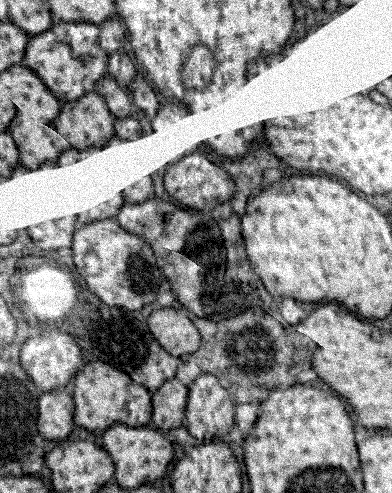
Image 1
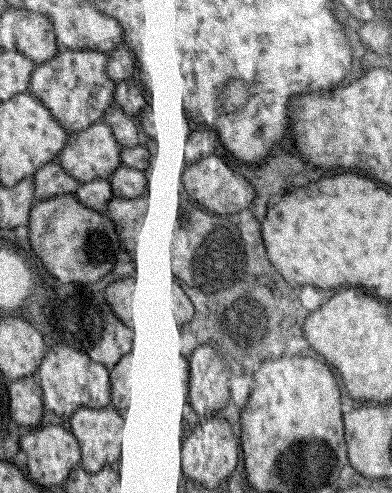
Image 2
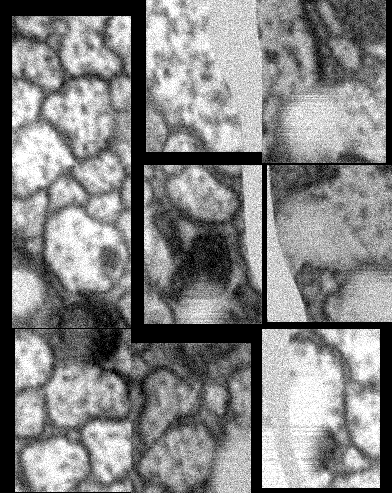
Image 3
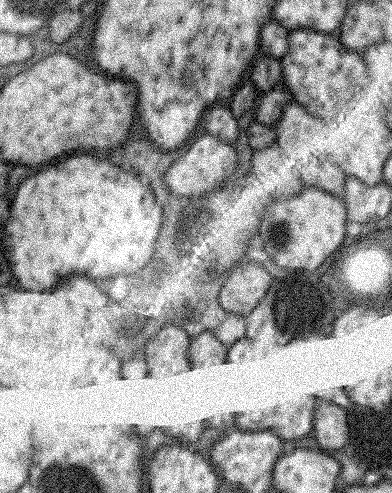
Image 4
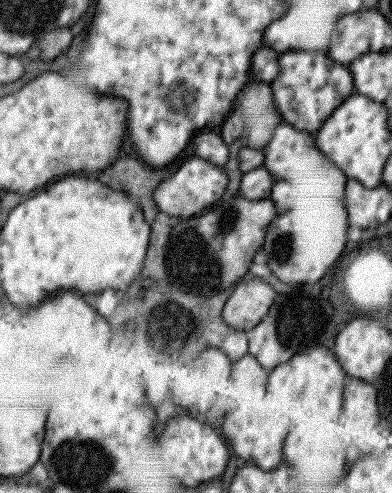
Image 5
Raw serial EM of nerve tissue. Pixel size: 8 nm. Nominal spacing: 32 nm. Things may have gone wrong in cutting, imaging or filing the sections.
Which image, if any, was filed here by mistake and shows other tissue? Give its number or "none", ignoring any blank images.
none

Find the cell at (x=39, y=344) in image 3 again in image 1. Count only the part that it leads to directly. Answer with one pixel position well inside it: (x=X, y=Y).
(x=51, y=360)

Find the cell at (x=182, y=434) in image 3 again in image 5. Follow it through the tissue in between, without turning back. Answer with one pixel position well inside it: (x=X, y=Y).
(x=188, y=451)

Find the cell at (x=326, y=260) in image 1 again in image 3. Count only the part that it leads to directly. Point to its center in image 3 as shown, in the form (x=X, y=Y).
(x=354, y=213)

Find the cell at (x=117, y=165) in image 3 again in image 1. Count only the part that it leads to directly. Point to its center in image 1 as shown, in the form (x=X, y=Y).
(x=86, y=123)

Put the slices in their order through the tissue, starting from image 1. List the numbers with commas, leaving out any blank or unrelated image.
1, 2, 5, 4, 3

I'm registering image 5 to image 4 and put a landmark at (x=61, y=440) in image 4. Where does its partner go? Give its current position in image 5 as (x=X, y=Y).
(x=73, y=419)

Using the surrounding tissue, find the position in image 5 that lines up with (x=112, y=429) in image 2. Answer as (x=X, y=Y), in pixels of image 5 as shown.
(x=246, y=423)

